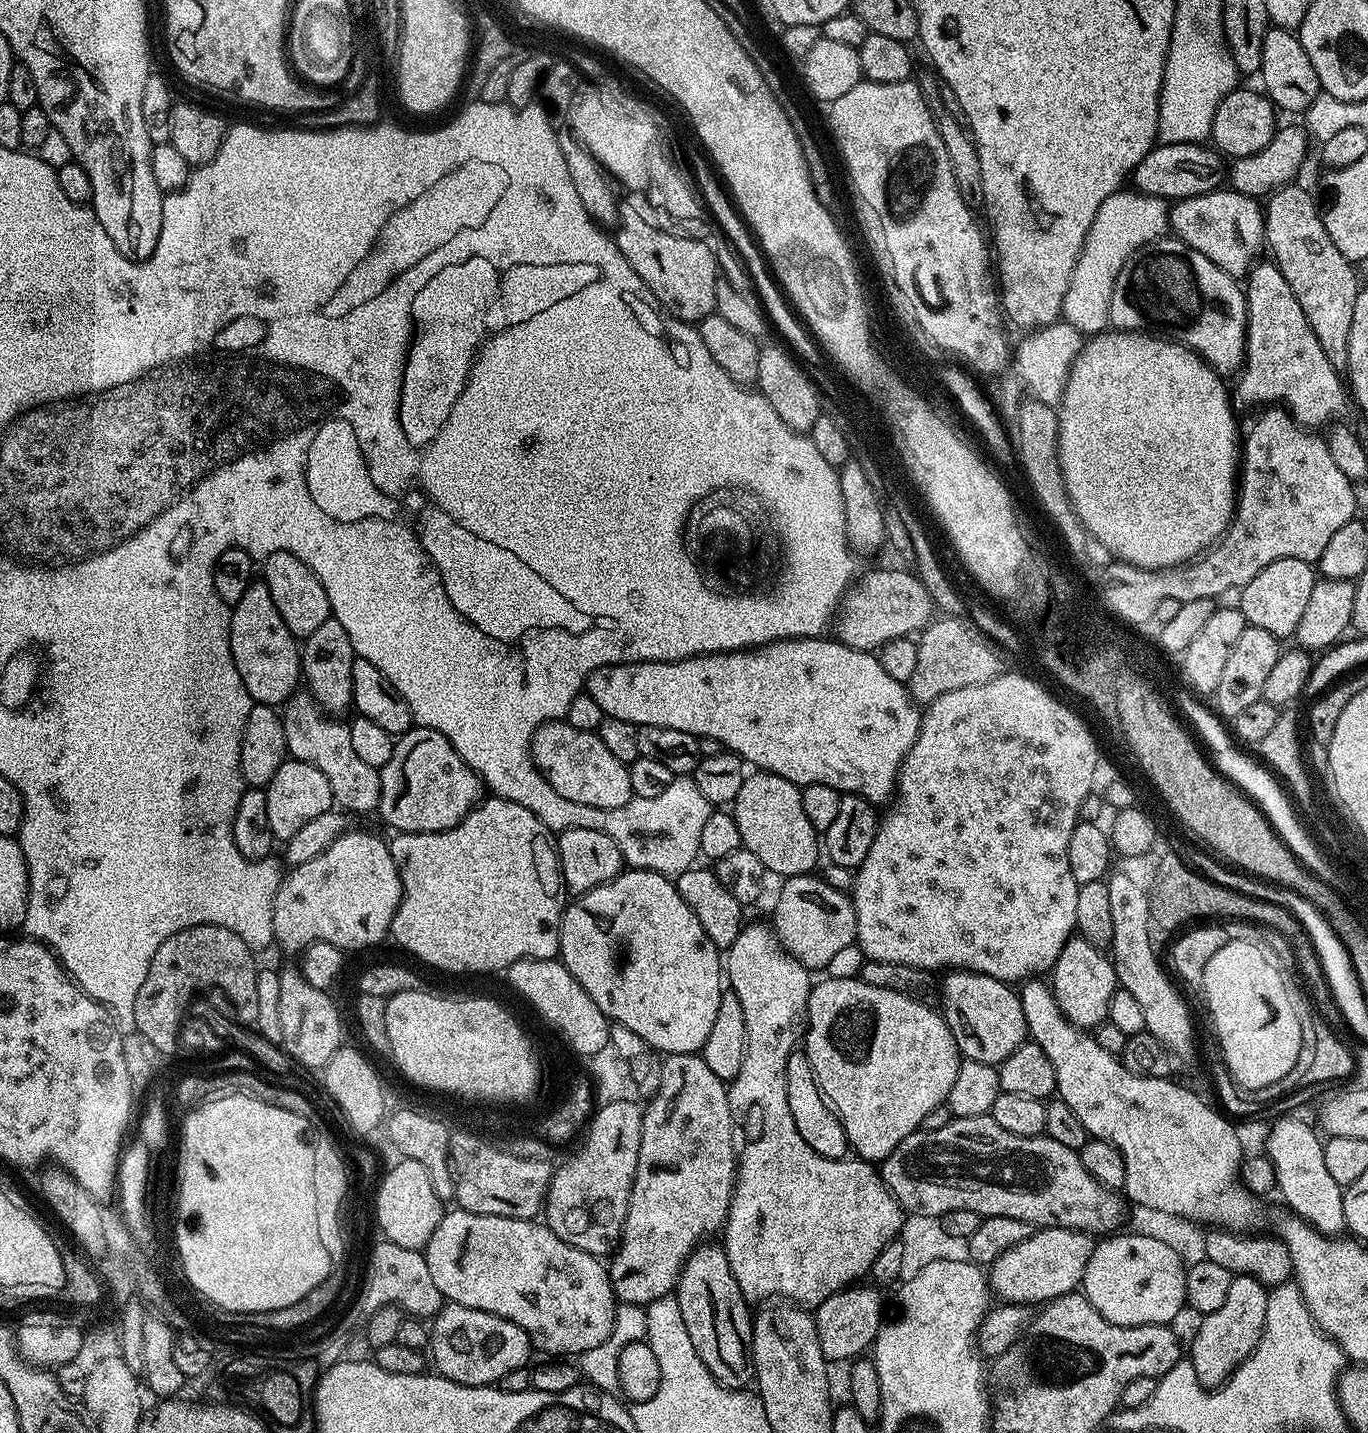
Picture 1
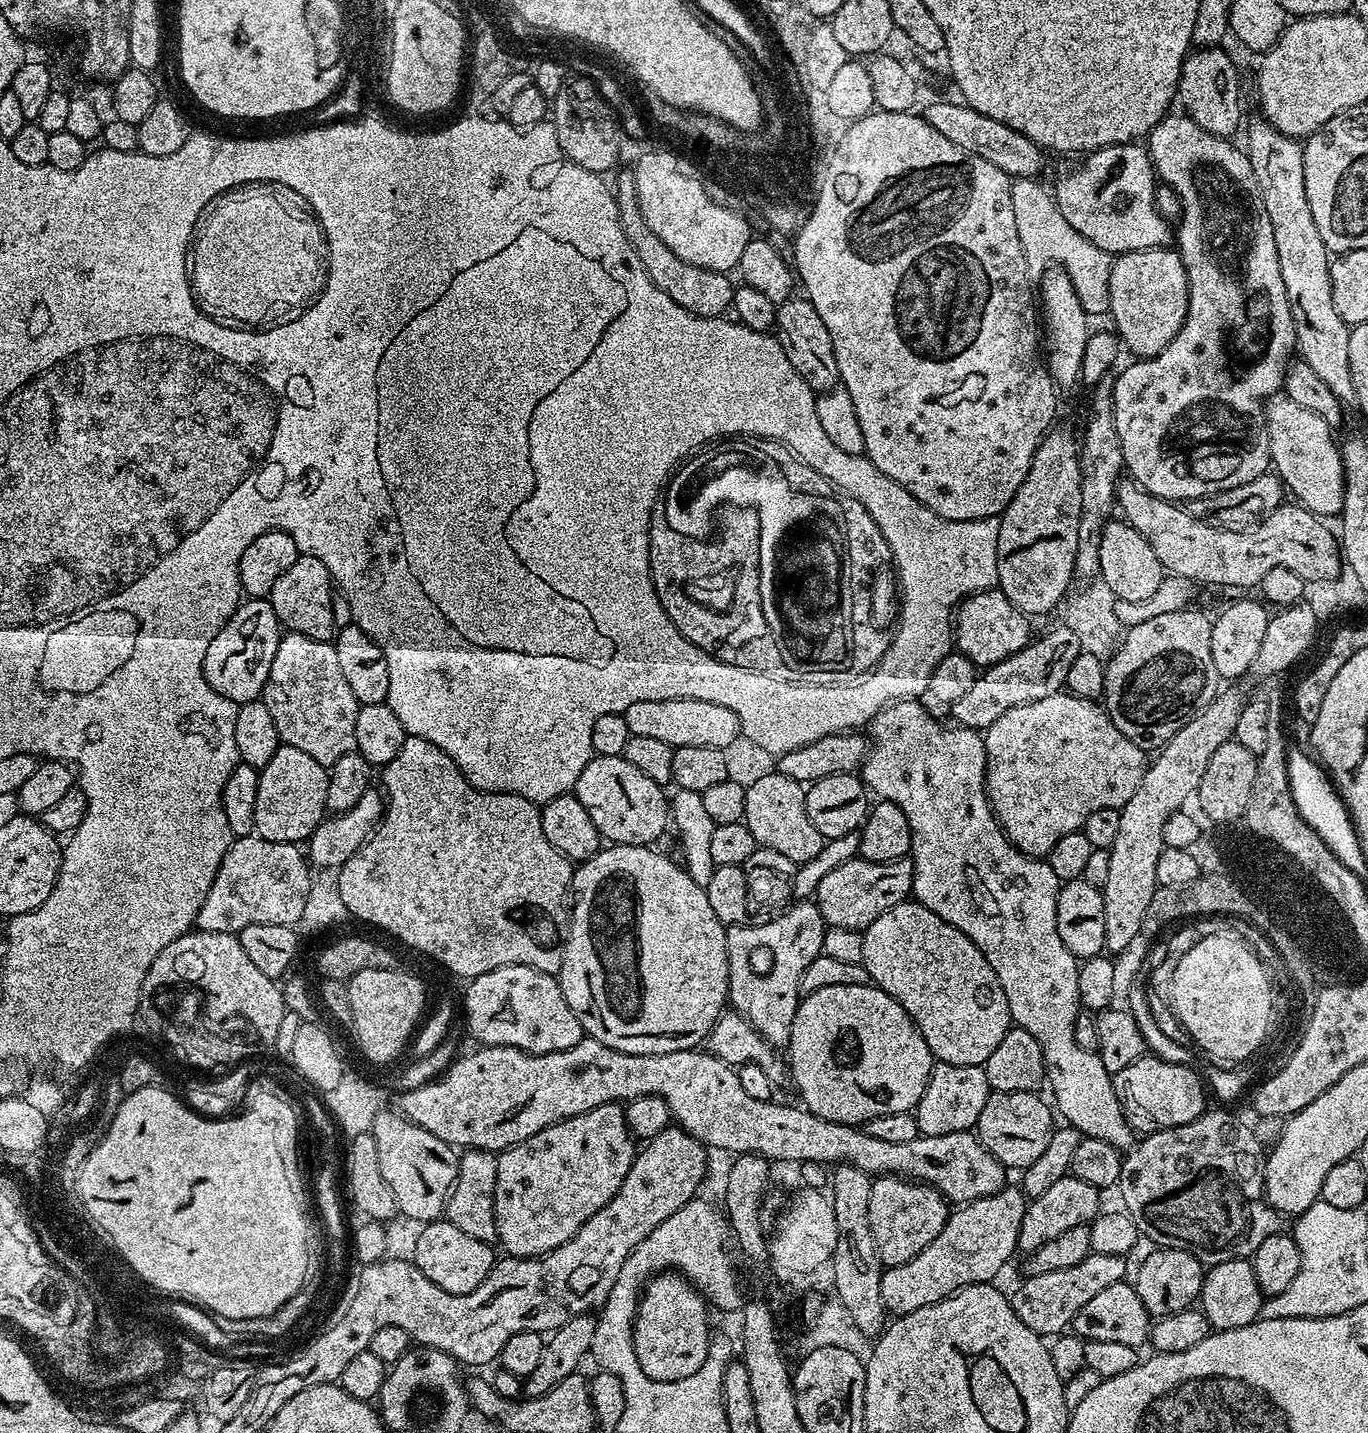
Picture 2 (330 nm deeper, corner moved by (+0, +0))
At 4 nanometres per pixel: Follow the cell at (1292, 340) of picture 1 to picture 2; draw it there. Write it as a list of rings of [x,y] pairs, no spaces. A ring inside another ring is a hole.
[[[1165,115],[1164,119],[1152,127],[1146,137],[1146,147],[1157,177],[1171,186],[1182,202],[1184,213],[1178,222],[1178,251],[1188,279],[1188,313],[1182,322],[1182,330],[1174,334],[1166,350],[1162,350],[1157,356],[1133,359],[1133,364],[1120,377],[1115,377],[1113,416],[1127,475],[1152,496],[1173,502],[1187,502],[1196,500],[1199,496],[1208,496],[1212,492],[1220,492],[1229,486],[1238,486],[1242,479],[1240,468],[1244,464],[1242,454],[1267,455],[1268,438],[1264,426],[1266,402],[1283,389],[1284,371],[1293,359],[1297,346],[1294,318],[1290,314],[1290,298],[1286,298],[1286,282],[1282,282],[1282,266],[1278,266],[1278,246],[1274,246],[1274,226],[1270,226],[1270,214],[1266,214],[1266,206],[1262,206],[1258,178],[1254,178],[1254,166],[1250,166],[1247,151],[1243,147],[1235,148],[1231,139],[1202,130],[1202,126],[1195,124],[1188,116],[1172,115]]]

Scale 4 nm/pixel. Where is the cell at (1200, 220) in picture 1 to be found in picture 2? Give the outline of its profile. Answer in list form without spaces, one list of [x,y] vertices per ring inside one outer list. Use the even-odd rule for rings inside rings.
[[[1133,142],[1130,144],[1111,144],[1105,148],[1097,148],[1094,152],[1089,152],[1083,157],[1084,160],[1077,168],[1072,168],[1069,172],[1064,172],[1056,180],[1056,188],[1054,187],[1054,199],[1058,210],[1062,214],[1062,218],[1066,218],[1066,222],[1070,222],[1070,226],[1084,239],[1088,239],[1096,247],[1100,247],[1102,251],[1113,254],[1123,254],[1125,252],[1145,252],[1147,248],[1162,248],[1169,243],[1168,239],[1173,239],[1174,232],[1170,229],[1169,221],[1164,219],[1164,215],[1160,213],[1156,207],[1156,186],[1158,177],[1156,169],[1152,166],[1152,159],[1148,157],[1148,149],[1143,143]]]

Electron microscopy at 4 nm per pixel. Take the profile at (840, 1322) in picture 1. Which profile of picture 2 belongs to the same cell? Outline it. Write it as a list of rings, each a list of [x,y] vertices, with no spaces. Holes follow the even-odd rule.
[[[1011,1186],[957,1207],[926,1250],[918,1250],[910,1262],[894,1264],[881,1271],[880,1298],[885,1309],[893,1317],[905,1316],[951,1296],[966,1285],[991,1283],[996,1271],[1011,1261],[1017,1251],[1017,1236],[1026,1208],[1023,1191]]]

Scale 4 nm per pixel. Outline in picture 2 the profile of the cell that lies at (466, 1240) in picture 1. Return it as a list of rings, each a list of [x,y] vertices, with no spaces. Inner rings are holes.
[[[446,1218],[425,1223],[421,1228],[424,1229],[417,1234],[416,1245],[410,1256],[418,1270],[422,1270],[426,1278],[430,1278],[430,1282],[442,1286],[442,1290],[450,1294],[465,1296],[488,1277],[488,1272],[498,1259],[497,1253],[492,1253],[492,1244],[470,1238],[470,1234],[462,1234],[462,1230],[458,1230],[458,1226],[454,1226]]]

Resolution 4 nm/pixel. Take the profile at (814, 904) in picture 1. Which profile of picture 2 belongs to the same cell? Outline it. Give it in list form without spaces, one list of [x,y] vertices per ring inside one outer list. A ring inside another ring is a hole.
[[[905,858],[894,864],[875,864],[869,860],[848,860],[842,866],[834,866],[818,882],[814,902],[828,928],[845,928],[860,932],[882,918],[886,910],[904,903],[912,896],[912,862]]]

